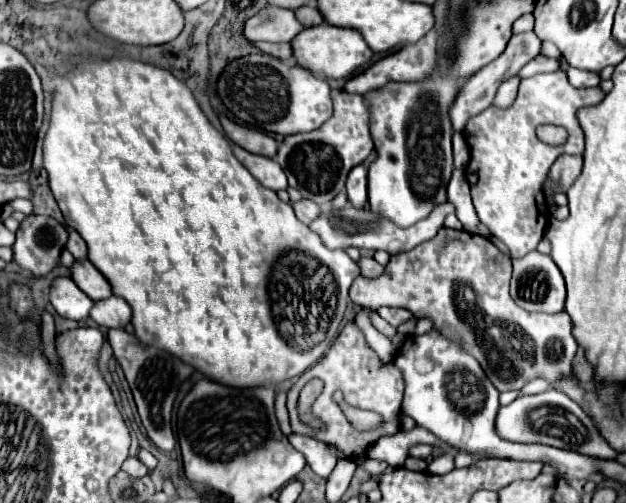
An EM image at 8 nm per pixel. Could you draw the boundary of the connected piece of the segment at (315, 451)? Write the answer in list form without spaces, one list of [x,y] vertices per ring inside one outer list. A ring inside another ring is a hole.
[[[292,433],[288,439],[290,439],[292,447],[304,455],[306,463],[312,467],[312,471],[318,477],[326,479],[332,473],[332,469],[336,467],[336,459],[334,459],[334,455],[328,453],[328,447],[324,443],[312,439],[312,437],[300,437],[296,433]]]

